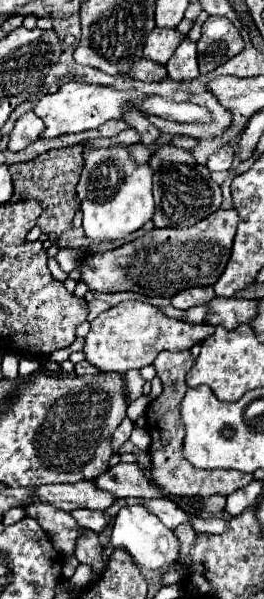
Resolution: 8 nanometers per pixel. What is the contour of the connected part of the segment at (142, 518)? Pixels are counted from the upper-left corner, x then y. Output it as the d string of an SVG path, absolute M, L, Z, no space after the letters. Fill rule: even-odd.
M130 505L122 507L114 517L114 531L112 531L112 545L126 549L140 567L144 569L160 569L164 565L172 565L180 557L180 543L178 537L146 507Z

